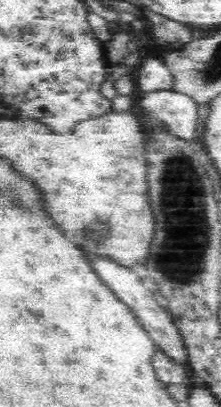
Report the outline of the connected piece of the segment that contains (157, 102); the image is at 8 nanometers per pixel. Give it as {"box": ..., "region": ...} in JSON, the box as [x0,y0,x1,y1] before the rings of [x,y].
{"box":[143,90,199,141],"region":[[[169,90],[147,92],[143,99],[143,115],[147,121],[161,120],[169,132],[183,141],[197,138],[199,103],[184,93]]]}

